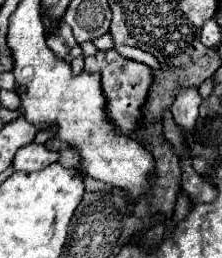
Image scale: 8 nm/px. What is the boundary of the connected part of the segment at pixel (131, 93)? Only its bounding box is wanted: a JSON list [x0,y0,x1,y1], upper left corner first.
[84,50,152,132]

